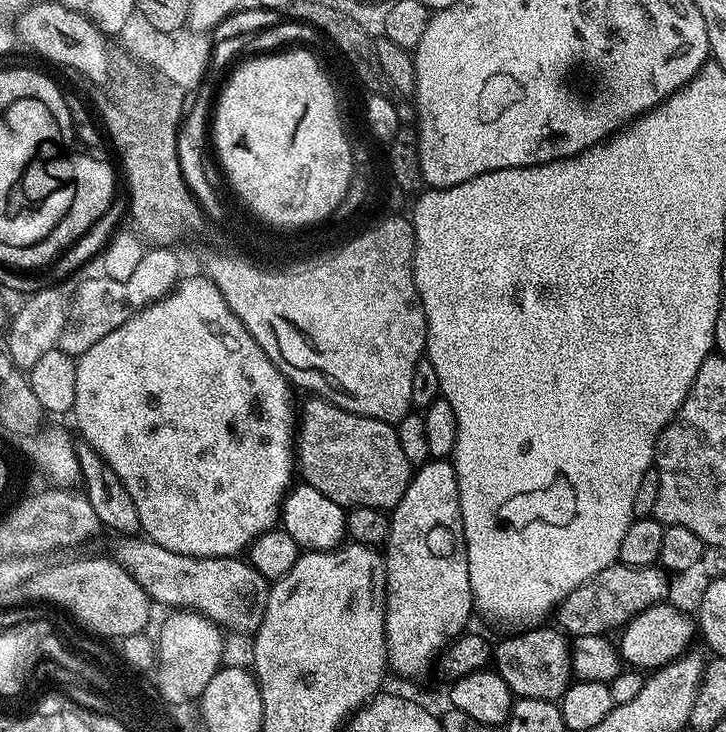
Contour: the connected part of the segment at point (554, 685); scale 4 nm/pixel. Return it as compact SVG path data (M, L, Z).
M532 626L529 632L520 632L517 636L508 636L499 645L494 648L494 671L500 675L502 682L506 682L506 686L510 686L513 697L519 698L542 698L543 700L559 701L564 695L569 684L573 683L572 663L570 662L570 654L572 653L572 645L569 637L561 632L559 627L552 628L536 628L540 626Z

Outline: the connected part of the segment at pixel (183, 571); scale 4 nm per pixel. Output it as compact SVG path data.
M134 538L120 542L114 559L116 559L127 572L146 590L149 600L153 605L165 604L165 609L191 609L210 619L221 629L229 632L255 633L264 616L264 602L266 599L266 581L254 566L248 563L247 559L235 556L187 556L186 554L174 554L162 546L155 544L147 538Z

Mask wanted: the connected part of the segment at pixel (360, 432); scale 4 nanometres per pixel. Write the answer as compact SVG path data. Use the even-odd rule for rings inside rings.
M308 398L298 408L298 427L294 432L294 464L301 481L321 494L326 494L330 502L338 502L345 510L370 506L381 510L391 510L406 494L406 486L412 481L414 465L402 451L402 442L398 442L395 427L389 421L378 418L366 418L353 412L342 410L328 400Z

